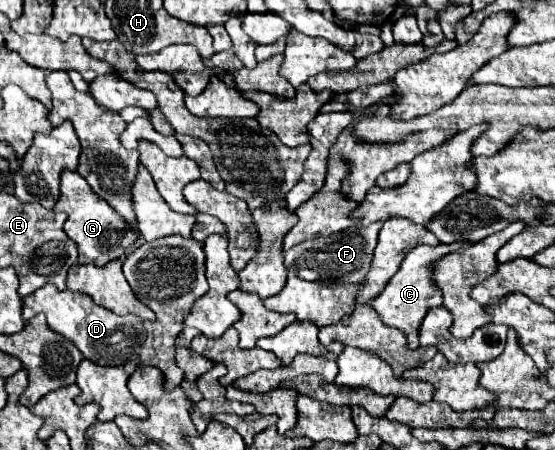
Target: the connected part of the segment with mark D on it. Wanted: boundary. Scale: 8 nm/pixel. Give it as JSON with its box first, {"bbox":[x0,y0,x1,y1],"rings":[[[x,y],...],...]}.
{"bbox":[23,286,147,366],"rings":[[[43,286],[43,288],[35,290],[33,294],[29,294],[27,298],[23,298],[23,320],[25,322],[31,320],[39,312],[43,312],[47,316],[49,328],[53,328],[55,332],[59,332],[61,336],[71,340],[87,360],[91,360],[91,362],[95,362],[99,366],[121,366],[121,364],[137,360],[139,350],[141,350],[143,342],[145,342],[145,334],[147,334],[141,318],[137,318],[137,316],[117,316],[111,310],[97,306],[87,294],[79,294],[79,292],[71,292],[71,290],[59,292],[55,286]]]}

